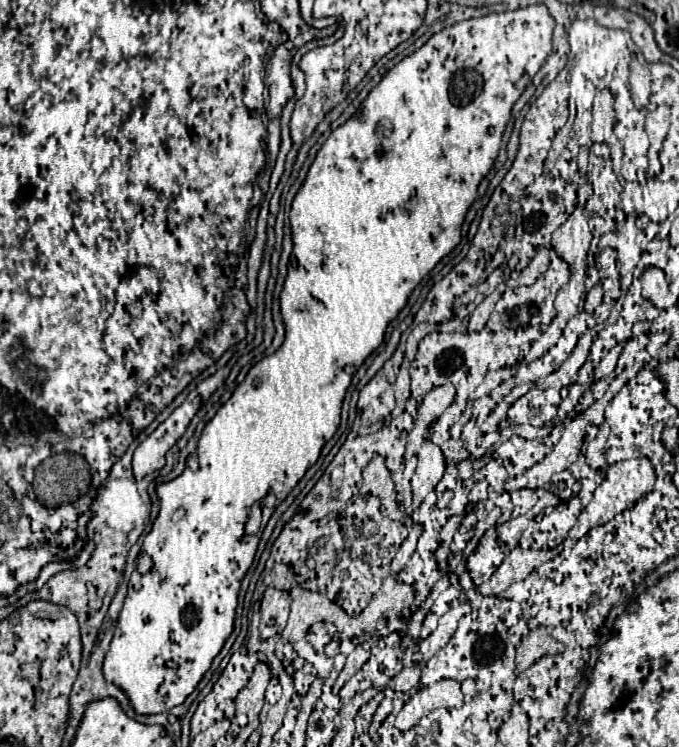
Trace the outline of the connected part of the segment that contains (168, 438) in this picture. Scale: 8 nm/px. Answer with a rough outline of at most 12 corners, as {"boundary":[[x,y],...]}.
{"boundary":[[157,426],[133,454],[135,480],[161,470],[187,428]]}

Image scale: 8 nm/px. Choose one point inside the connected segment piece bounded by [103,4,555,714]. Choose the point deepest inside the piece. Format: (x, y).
(384, 201)

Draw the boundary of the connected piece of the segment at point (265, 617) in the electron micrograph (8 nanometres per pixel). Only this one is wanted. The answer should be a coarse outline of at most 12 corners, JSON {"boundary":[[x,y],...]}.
{"boundary":[[268,588],[261,601],[260,637],[281,634],[288,591]]}

